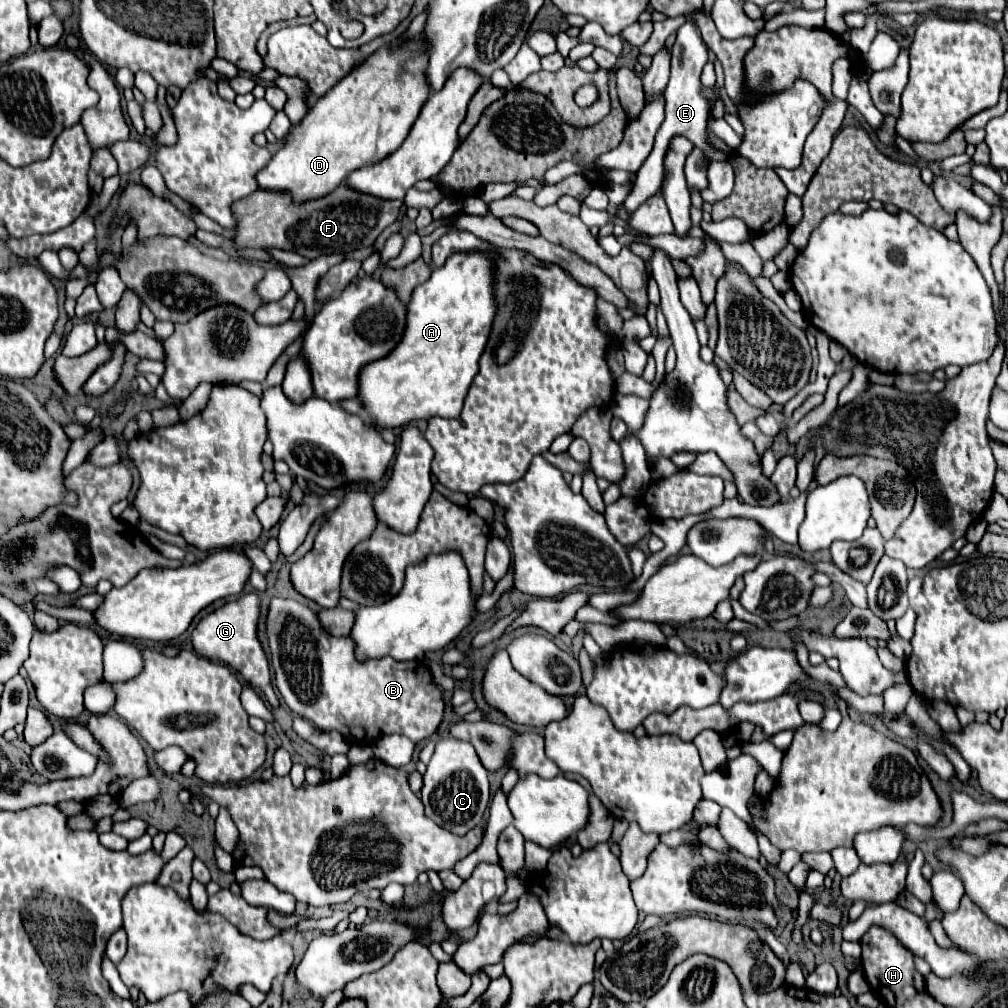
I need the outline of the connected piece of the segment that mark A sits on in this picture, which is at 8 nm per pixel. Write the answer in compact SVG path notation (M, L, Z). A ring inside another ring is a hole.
M495 248L477 250L477 252L457 252L457 254L449 256L447 262L441 268L435 268L431 272L431 278L425 284L415 288L413 298L407 306L407 328L405 328L401 342L397 344L397 348L387 358L381 358L377 362L367 364L359 374L359 398L363 400L369 422L375 420L381 428L399 428L399 426L405 426L413 420L429 420L433 416L445 416L445 418L457 418L459 416L459 412L463 408L463 398L467 396L467 390L469 390L475 374L479 372L479 358L481 358L481 354L487 346L487 340L489 340L489 334L491 334L491 322L495 320L495 270L497 270L497 266L499 266L499 252Z

